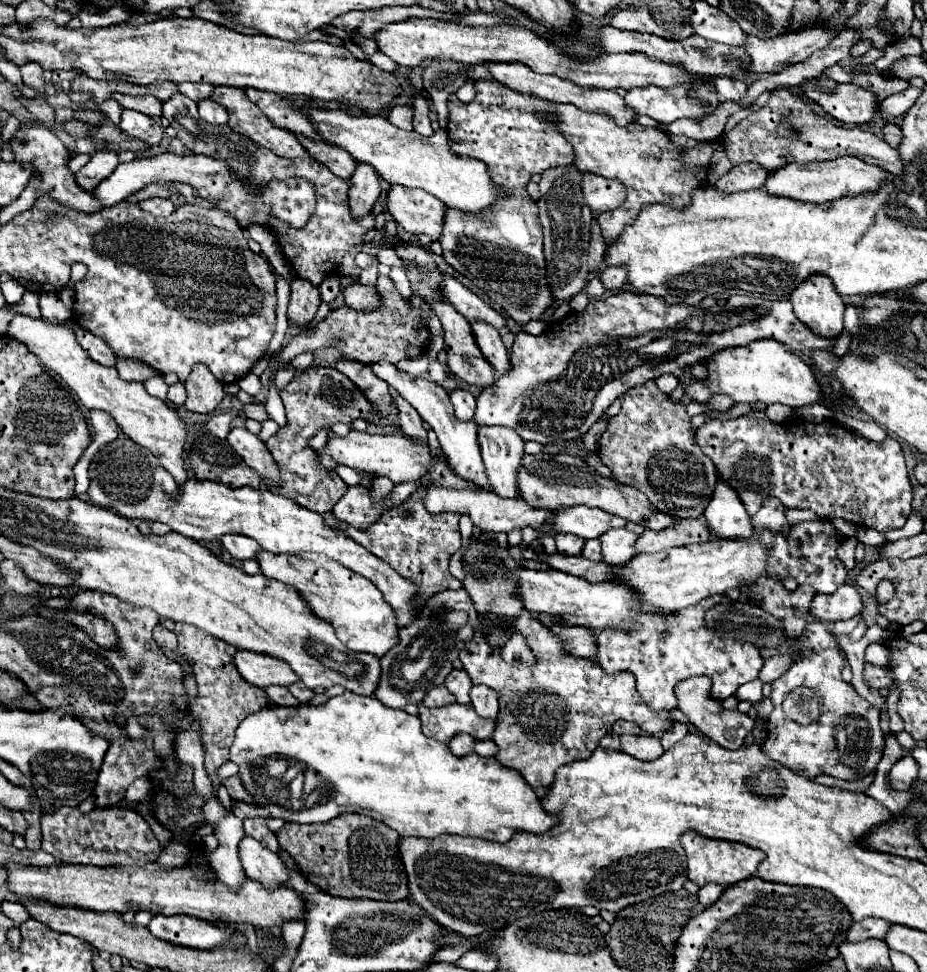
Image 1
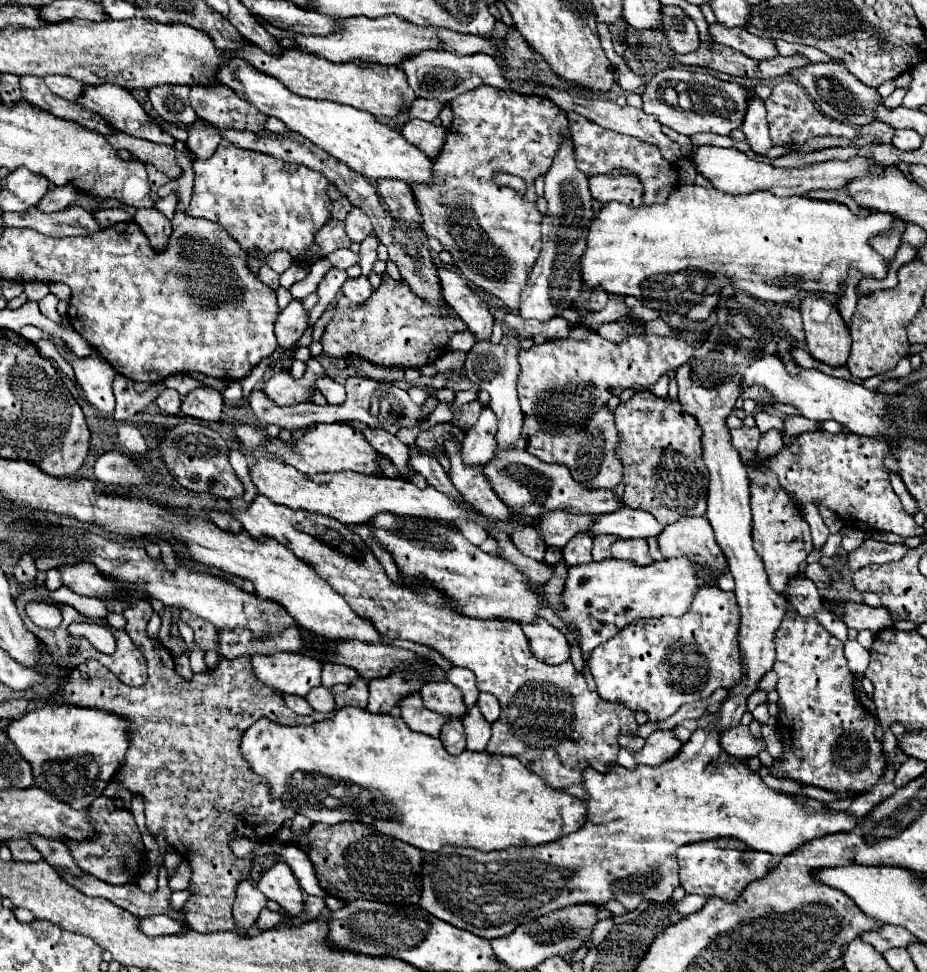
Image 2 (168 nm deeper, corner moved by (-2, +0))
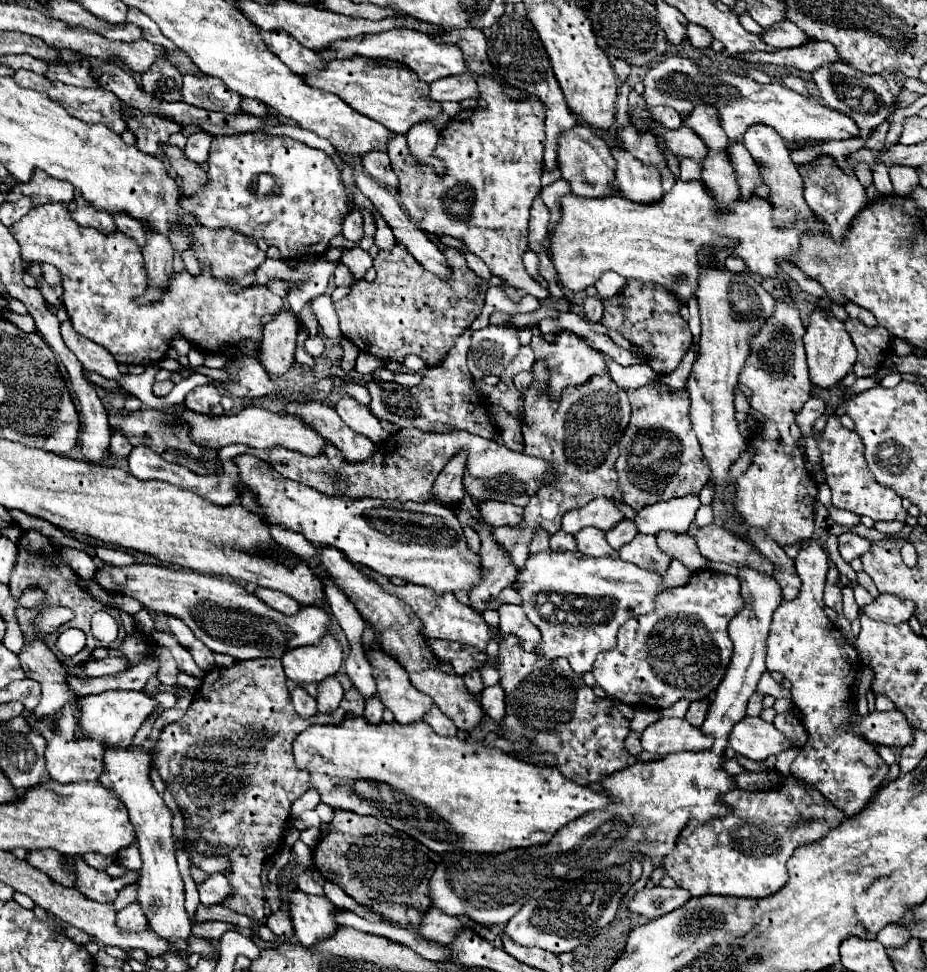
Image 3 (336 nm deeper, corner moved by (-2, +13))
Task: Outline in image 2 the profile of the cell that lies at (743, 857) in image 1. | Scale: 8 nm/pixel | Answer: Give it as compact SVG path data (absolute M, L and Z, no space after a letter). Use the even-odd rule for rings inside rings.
M727 839L727 841L699 841L699 843L681 845L677 849L677 859L679 859L681 887L687 893L735 901L735 897L747 887L747 883L767 875L769 871L767 865L771 861L771 855L743 849L741 845L737 845L737 841Z

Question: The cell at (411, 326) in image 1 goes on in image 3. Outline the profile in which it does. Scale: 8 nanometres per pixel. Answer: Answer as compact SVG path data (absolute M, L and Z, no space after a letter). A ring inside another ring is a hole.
M441 242L437 246L453 270L447 280L423 270L403 246L395 244L377 254L373 264L377 278L373 282L357 282L343 300L335 302L343 336L361 352L397 364L403 364L405 356L415 354L423 358L425 366L435 366L443 360L455 338L481 314L487 292L483 286L485 280L469 270L461 250L449 248Z

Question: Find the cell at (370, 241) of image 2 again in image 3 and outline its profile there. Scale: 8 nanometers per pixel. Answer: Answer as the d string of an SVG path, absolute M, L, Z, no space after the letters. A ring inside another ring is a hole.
M363 208L361 214L363 214L363 230L365 230L365 236L373 238L375 236L375 218L373 218L373 212Z

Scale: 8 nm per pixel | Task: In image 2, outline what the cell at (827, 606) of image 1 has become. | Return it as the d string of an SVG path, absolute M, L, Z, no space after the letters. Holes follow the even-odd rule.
M855 601L843 603L841 619L849 629L857 631L861 629L881 631L885 627L893 627L893 619L885 607L869 607L865 603L855 603Z

